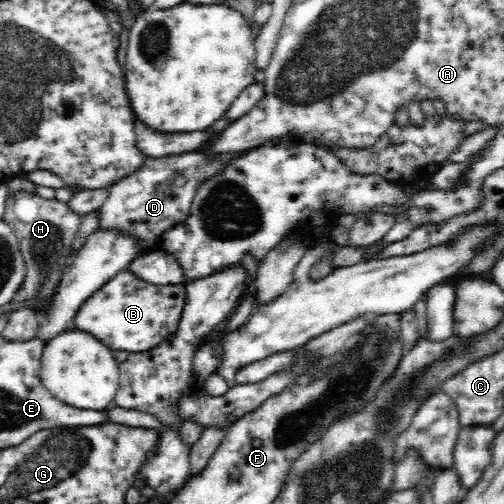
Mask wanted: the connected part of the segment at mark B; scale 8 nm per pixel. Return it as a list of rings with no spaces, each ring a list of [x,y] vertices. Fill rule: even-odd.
[[[128,270],[116,274],[82,304],[74,317],[74,328],[86,330],[106,346],[126,352],[150,350],[169,337],[178,326],[185,303],[186,285],[156,285],[143,282]]]

